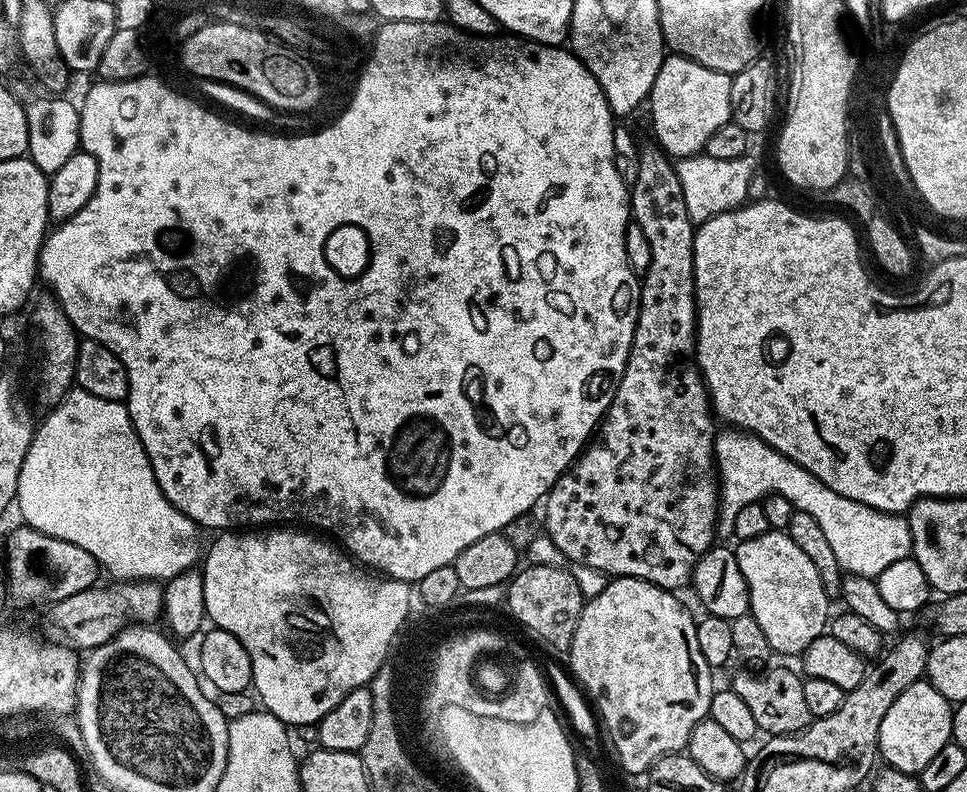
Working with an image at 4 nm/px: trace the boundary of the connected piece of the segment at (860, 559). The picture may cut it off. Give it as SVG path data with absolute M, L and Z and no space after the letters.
M724 426L716 434L715 468L719 481L718 532L721 537L732 536L734 518L744 507L758 504L768 496L781 496L798 512L810 514L826 533L841 569L849 576L875 578L893 562L912 556L912 535L907 515L874 510L854 498L842 498L838 490L830 490L826 482L814 478L810 470L798 466L778 450L774 450L761 436L735 426Z

